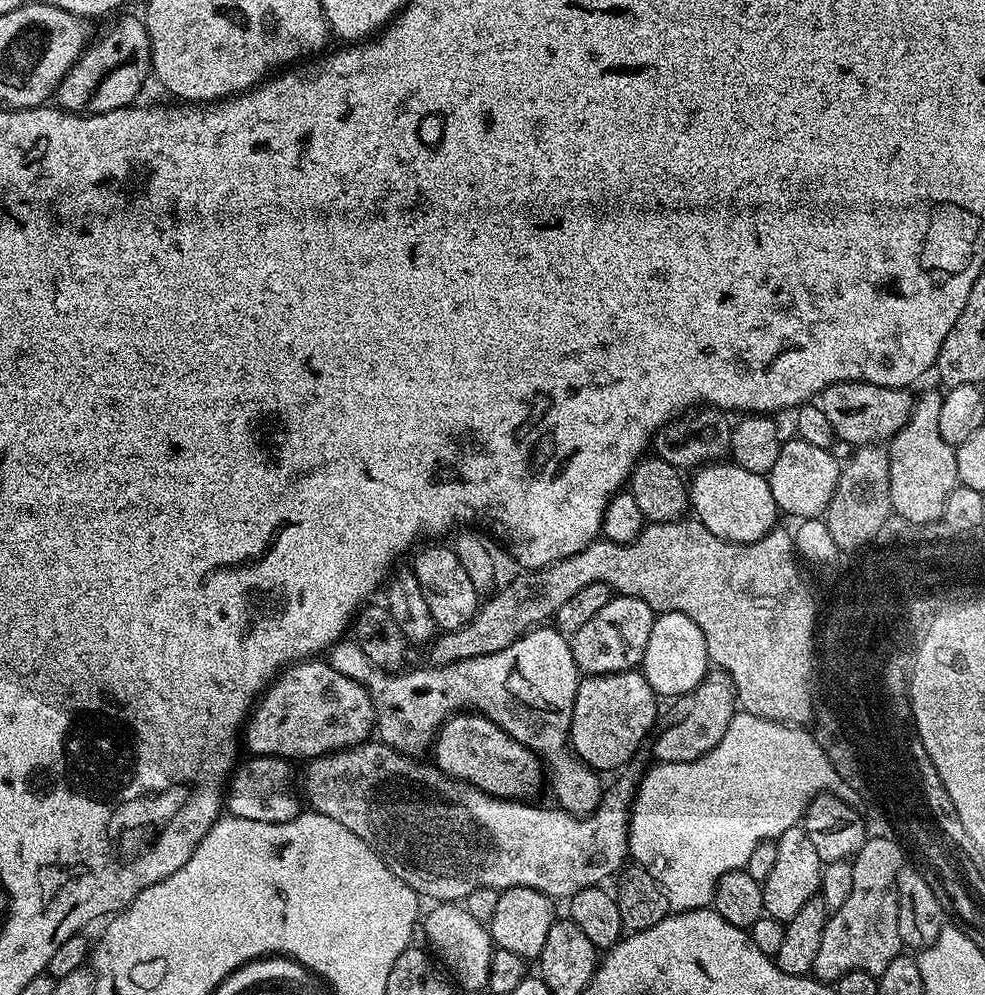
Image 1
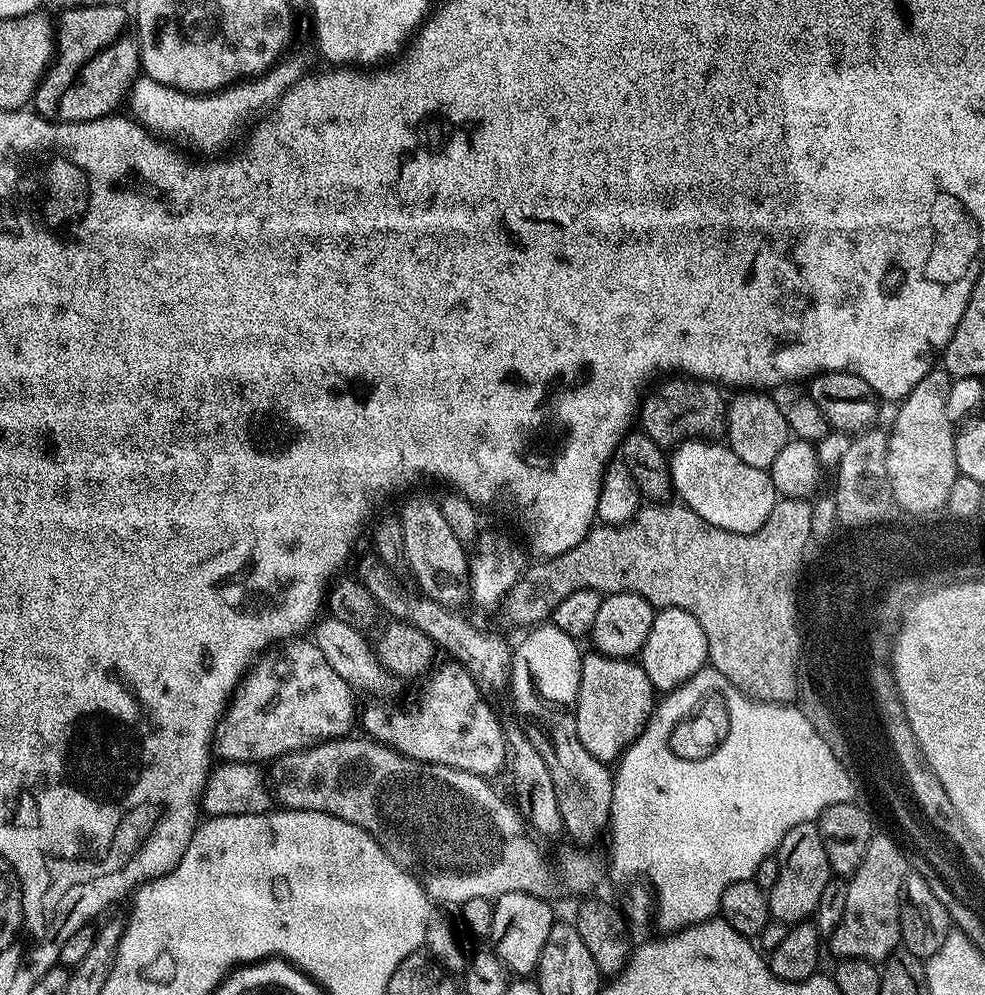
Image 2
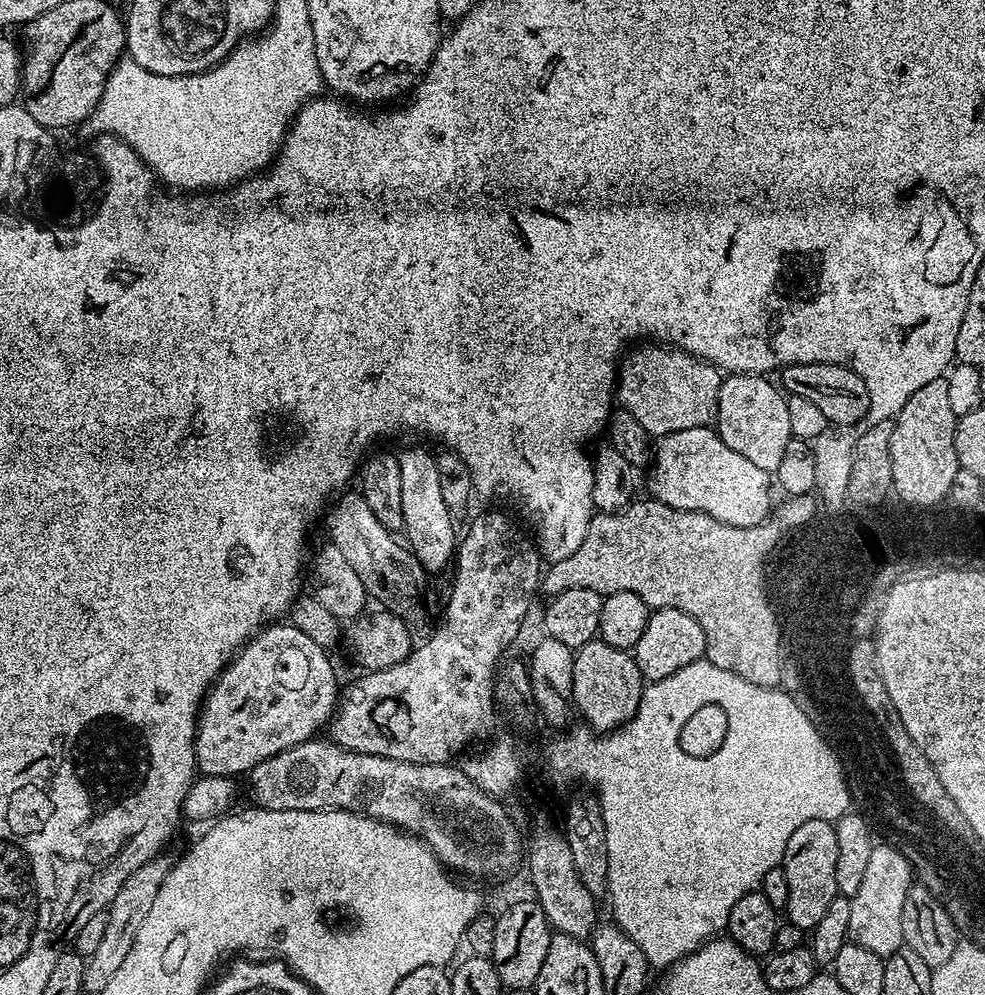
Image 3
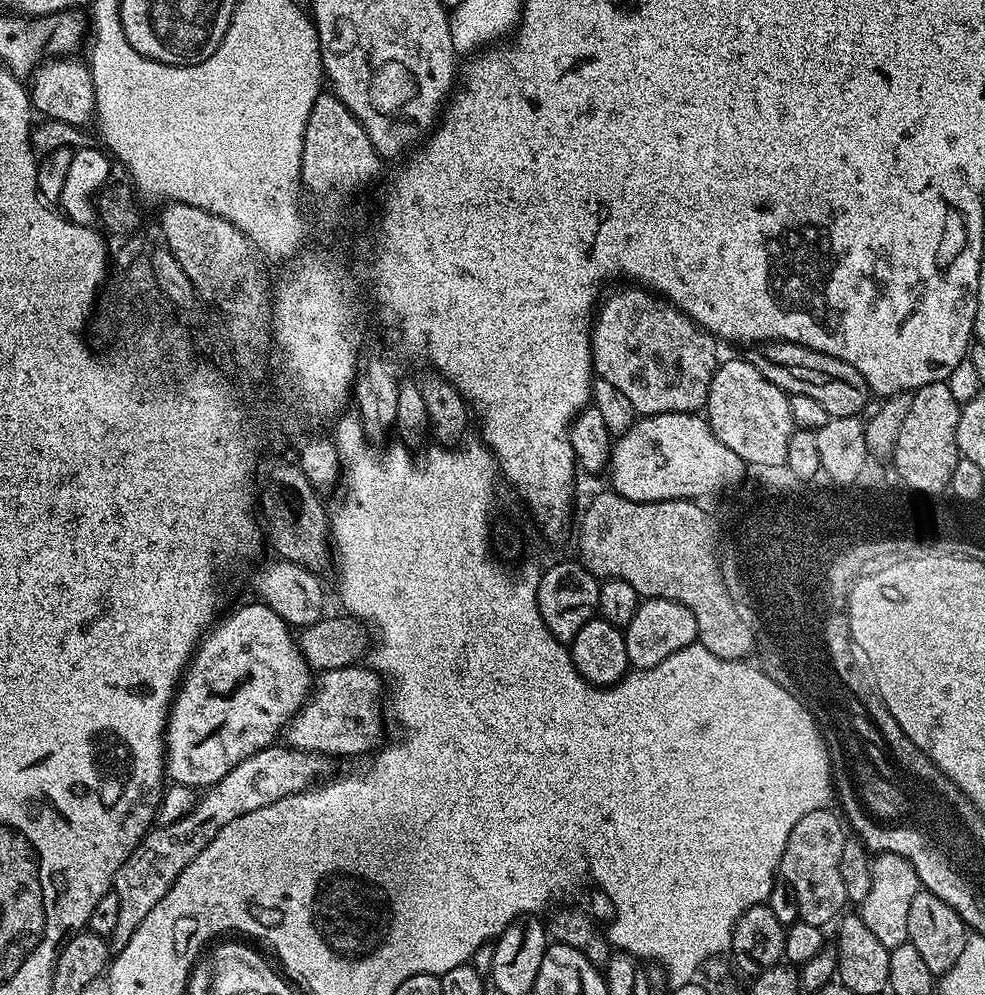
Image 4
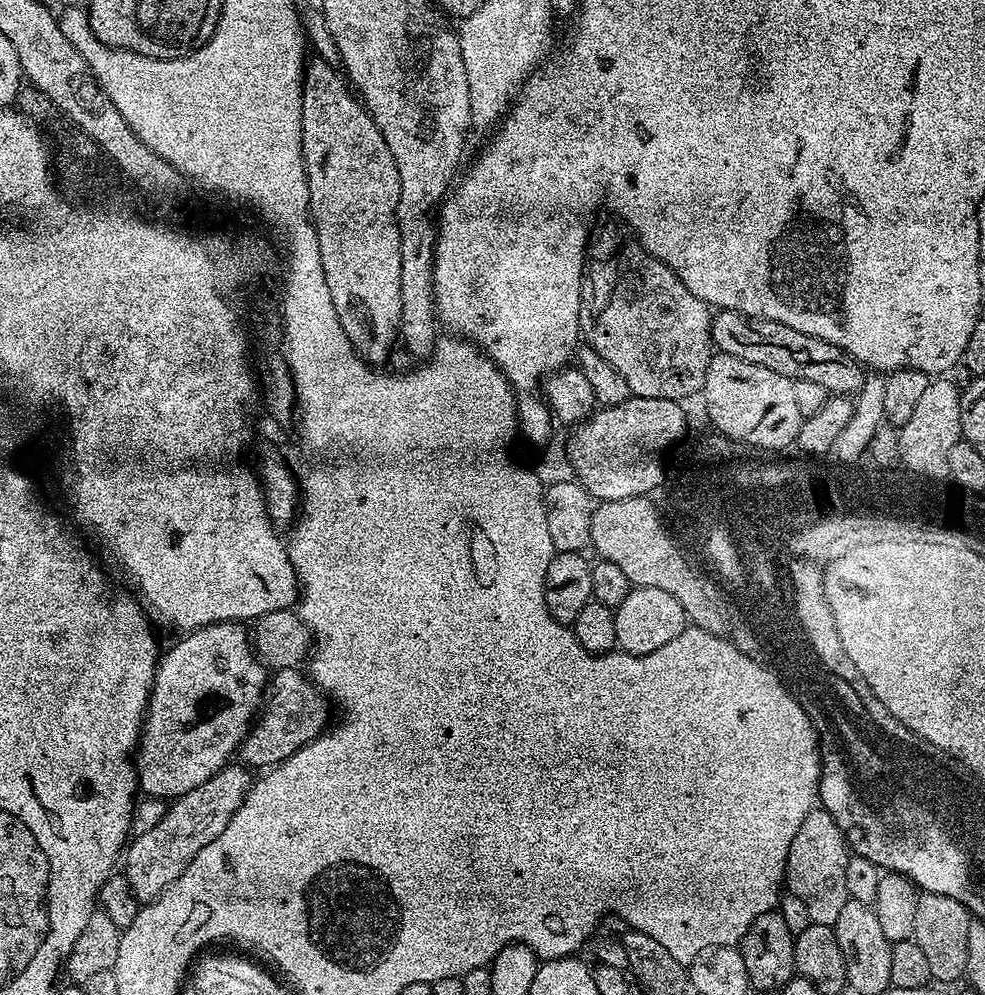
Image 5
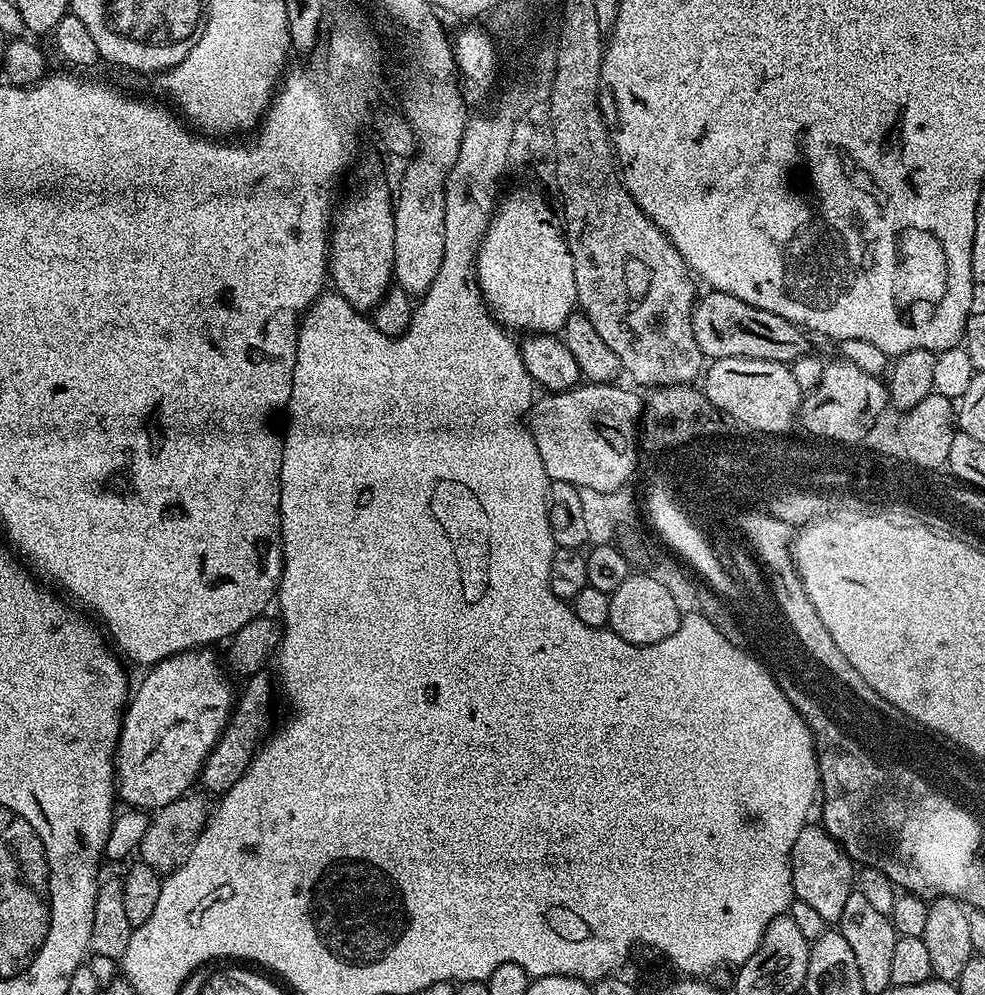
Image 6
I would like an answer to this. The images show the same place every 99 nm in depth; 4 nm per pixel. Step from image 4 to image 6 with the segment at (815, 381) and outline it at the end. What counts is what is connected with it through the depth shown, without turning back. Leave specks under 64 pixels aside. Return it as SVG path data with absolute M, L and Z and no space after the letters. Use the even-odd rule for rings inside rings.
M715 290L705 293L697 299L692 310L692 325L694 342L698 342L702 354L709 361L745 356L791 365L799 356L809 355L809 337L786 318L778 318L778 314L770 314L770 310L758 310L742 302L742 298L734 298L734 294Z

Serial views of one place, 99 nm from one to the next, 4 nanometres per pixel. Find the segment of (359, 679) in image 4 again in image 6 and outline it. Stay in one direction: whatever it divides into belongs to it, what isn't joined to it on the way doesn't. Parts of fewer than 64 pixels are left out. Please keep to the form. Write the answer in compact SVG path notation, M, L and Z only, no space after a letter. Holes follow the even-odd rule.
M261 670L252 676L247 677L243 681L244 689L239 689L238 699L235 701L232 713L228 716L228 724L221 730L220 737L216 745L208 752L208 757L204 763L204 768L201 770L198 780L208 792L213 792L216 798L224 795L230 790L230 786L234 786L234 782L238 782L238 778L242 778L242 774L250 766L252 757L256 755L262 741L269 735L272 724L272 680L273 677L267 676L267 671Z

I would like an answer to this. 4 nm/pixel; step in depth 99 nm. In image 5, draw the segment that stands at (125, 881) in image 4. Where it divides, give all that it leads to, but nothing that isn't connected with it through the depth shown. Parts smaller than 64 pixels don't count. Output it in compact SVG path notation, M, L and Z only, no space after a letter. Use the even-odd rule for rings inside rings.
M229 762L221 772L206 778L202 786L194 786L190 794L175 797L169 803L162 822L146 830L146 834L135 837L127 845L122 872L127 876L130 890L134 890L137 901L158 899L182 875L186 866L190 866L190 862L198 858L201 850L210 846L210 842L214 842L214 838L218 838L218 834L222 834L222 830L230 826L230 818L234 818L238 806L242 806L242 802L248 797L253 783L253 773L245 765Z

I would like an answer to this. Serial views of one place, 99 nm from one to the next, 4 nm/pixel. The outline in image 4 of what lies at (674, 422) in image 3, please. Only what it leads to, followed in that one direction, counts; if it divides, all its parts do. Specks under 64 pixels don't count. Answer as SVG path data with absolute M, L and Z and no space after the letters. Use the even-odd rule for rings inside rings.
M643 286L624 287L628 288L616 288L605 300L603 297L603 299L599 301L598 311L594 316L594 323L592 325L592 366L595 375L599 377L599 379L610 382L612 386L618 386L618 390L622 390L622 394L626 394L626 398L630 401L630 406L634 406L634 410L641 417L657 416L658 414L674 414L675 412L699 413L701 409L707 405L712 373L715 372L718 367L718 359L716 360L717 337L692 321L692 319L680 311L676 305L669 304L663 296Z

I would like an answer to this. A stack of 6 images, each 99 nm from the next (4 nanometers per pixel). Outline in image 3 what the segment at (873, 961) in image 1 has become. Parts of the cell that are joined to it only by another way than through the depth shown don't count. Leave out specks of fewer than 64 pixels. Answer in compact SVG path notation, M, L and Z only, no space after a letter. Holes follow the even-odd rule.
M887 842L877 843L870 850L870 859L866 866L866 874L858 885L858 894L850 899L849 941L858 946L866 946L866 950L874 950L882 958L894 954L905 947L902 930L902 906L905 905L906 894L914 883L914 871L911 862L896 847Z

